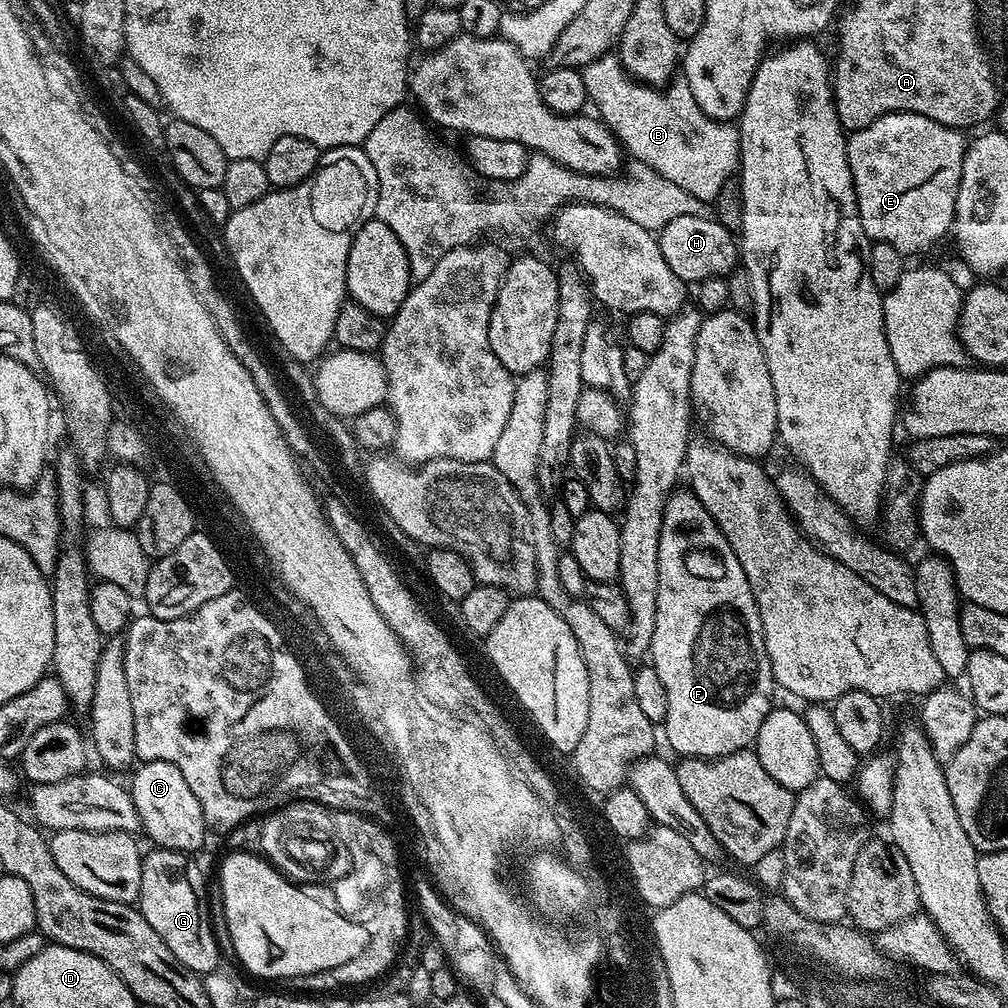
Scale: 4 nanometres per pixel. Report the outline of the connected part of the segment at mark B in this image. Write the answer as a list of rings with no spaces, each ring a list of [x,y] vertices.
[[[615,55],[599,56],[598,59],[585,64],[583,69],[586,82],[586,94],[595,115],[604,121],[620,142],[621,149],[629,152],[632,160],[640,160],[650,166],[662,178],[670,178],[674,186],[682,186],[694,198],[705,202],[715,201],[715,196],[724,188],[728,179],[737,175],[740,166],[740,129],[735,123],[710,118],[694,102],[694,94],[690,94],[690,86],[683,78],[671,81],[663,90],[656,86],[641,84],[632,79],[620,65]]]

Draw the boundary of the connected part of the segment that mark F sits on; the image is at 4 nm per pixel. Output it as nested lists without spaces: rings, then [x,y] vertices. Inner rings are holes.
[[[691,490],[673,491],[664,504],[658,538],[658,594],[650,666],[666,686],[666,718],[662,736],[680,758],[716,760],[755,745],[756,735],[774,707],[772,667],[766,654],[762,618],[742,570],[706,506]]]

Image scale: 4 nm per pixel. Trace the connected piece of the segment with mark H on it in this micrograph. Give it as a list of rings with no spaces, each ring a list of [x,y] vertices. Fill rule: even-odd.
[[[712,216],[674,218],[674,222],[659,229],[658,239],[662,258],[666,258],[670,270],[674,270],[674,274],[678,274],[678,278],[685,282],[699,282],[715,276],[727,277],[737,267],[737,237],[733,229],[722,226],[719,219]]]

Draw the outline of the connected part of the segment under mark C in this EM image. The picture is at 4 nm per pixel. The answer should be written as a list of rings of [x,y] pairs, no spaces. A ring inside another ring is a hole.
[[[153,760],[143,761],[139,767],[131,773],[133,776],[130,791],[134,810],[138,810],[143,835],[148,835],[153,840],[151,843],[157,848],[196,854],[196,851],[204,844],[206,825],[202,806],[198,806],[198,798],[194,798],[186,778],[182,778],[182,770],[178,770],[178,766],[170,762],[154,762]]]

